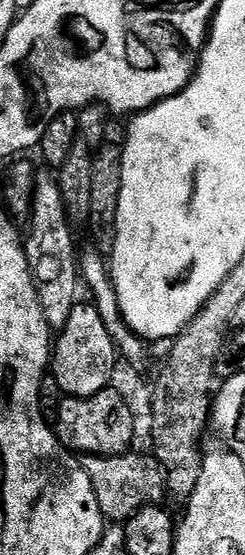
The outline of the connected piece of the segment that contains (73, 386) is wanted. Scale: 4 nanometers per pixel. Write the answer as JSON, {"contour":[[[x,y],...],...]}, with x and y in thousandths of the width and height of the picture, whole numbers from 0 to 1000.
{"contour":[[[367,544],[310,546],[282,566],[282,580],[237,593],[200,650],[204,683],[208,677],[224,683],[224,692],[257,705],[261,715],[363,717],[457,690],[469,649],[478,650],[469,611],[445,595],[429,595],[429,580],[412,580],[412,566],[396,566],[388,550]]]}

